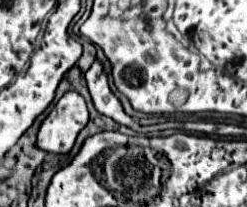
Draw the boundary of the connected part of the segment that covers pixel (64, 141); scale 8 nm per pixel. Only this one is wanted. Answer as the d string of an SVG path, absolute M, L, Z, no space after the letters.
M66 92L42 122L36 144L50 154L66 154L86 124L88 110L84 98L78 92Z

